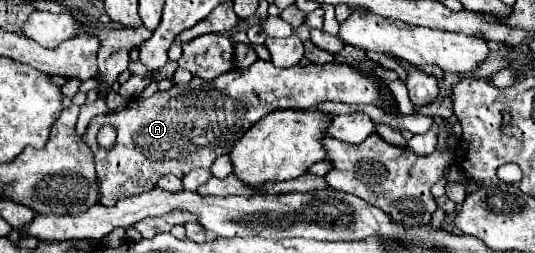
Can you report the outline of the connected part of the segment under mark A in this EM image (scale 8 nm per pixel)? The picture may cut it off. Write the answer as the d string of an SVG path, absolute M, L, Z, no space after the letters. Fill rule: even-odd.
M259 59L259 61L255 61L249 69L231 69L231 71L227 71L227 73L223 73L223 75L221 75L219 79L215 79L213 83L205 83L203 79L193 77L187 85L173 85L169 91L157 91L157 93L153 93L153 95L151 95L149 99L145 99L145 101L133 99L125 109L121 109L121 111L117 111L117 113L107 113L107 115L103 115L103 117L93 117L91 123L89 123L89 127L87 127L87 133L83 135L83 141L89 145L89 149L91 149L93 155L95 155L97 177L101 179L101 181L99 181L99 189L101 189L101 199L99 199L99 201L105 203L105 205L115 205L119 199L125 199L125 197L131 197L131 195L141 195L141 193L151 191L151 189L155 187L155 183L157 183L163 175L167 175L167 173L173 173L173 175L177 175L177 177L183 177L183 175L187 175L189 171L193 171L193 169L197 169L197 167L211 167L213 161L215 161L217 157L229 155L229 153L231 153L231 147L245 135L245 131L247 131L253 123L257 123L261 117L265 117L269 111L273 111L273 109L313 109L313 107L315 107L317 103L321 103L321 101L371 103L371 105L375 105L375 107L379 107L379 109L383 109L383 107L389 107L389 109L391 109L391 105L397 105L397 103L391 103L391 101L395 101L395 97L393 97L391 89L383 83L383 79L377 79L375 75L371 75L371 73L367 73L367 71L361 71L361 69L357 69L357 67L353 67L353 65L347 65L347 63L335 63L335 61L333 61L333 63L325 63L325 65L313 65L313 63L309 63L309 65L295 65L295 67L289 67L289 69L279 69L279 67L275 67L271 61ZM105 123L109 123L109 125L113 125L113 127L117 129L117 143L115 143L113 149L103 149L103 147L99 147L97 141L95 141L97 131L99 131Z

